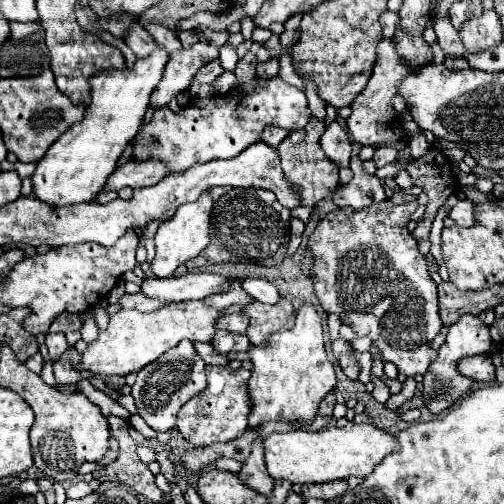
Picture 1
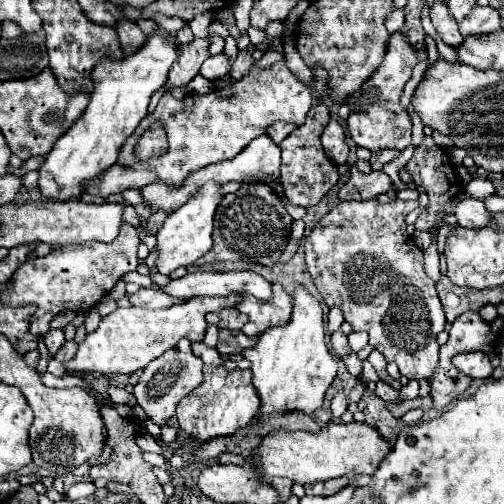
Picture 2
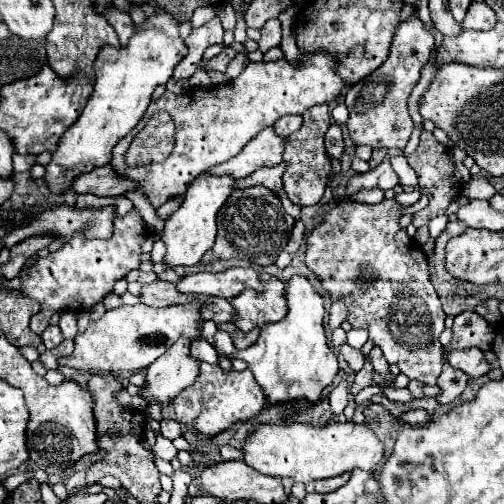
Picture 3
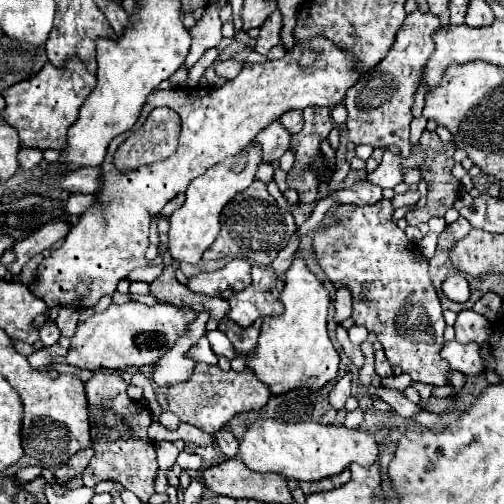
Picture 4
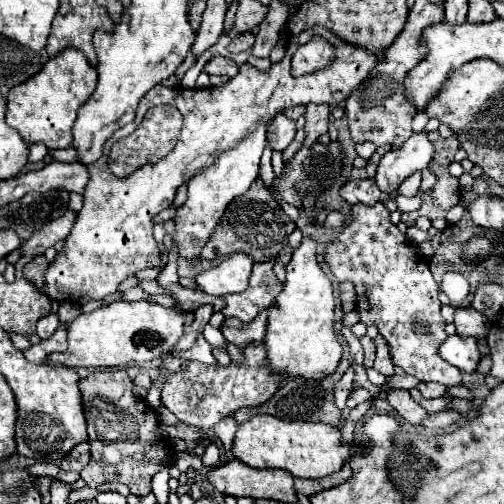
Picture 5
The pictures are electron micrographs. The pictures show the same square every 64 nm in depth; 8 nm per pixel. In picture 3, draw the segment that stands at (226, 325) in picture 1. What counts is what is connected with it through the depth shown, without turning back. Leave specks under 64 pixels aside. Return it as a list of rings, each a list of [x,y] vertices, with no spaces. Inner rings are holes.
[[[208,298],[208,306],[202,310],[202,318],[204,320],[212,320],[216,324],[226,324],[232,322],[232,318],[236,316],[236,310],[232,308],[232,304],[224,298]]]

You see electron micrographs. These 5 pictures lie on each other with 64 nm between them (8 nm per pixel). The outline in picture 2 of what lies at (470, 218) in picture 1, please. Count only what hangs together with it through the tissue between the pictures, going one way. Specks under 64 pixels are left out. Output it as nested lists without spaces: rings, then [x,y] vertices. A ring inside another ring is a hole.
[[[464,198],[458,202],[454,216],[458,220],[458,226],[462,228],[480,228],[480,226],[488,226],[490,222],[490,214],[484,208],[482,200],[474,200],[474,198]]]

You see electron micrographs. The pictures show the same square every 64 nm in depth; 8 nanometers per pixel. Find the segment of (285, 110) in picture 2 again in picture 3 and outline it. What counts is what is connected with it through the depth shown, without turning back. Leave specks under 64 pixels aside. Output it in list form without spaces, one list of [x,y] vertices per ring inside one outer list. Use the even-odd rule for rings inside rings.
[[[318,52],[302,56],[302,62],[304,62],[302,68],[294,68],[286,60],[248,64],[246,70],[226,86],[208,90],[196,88],[190,90],[190,94],[182,96],[164,92],[158,102],[152,102],[148,106],[144,118],[128,133],[128,136],[116,144],[116,148],[112,150],[110,164],[118,174],[126,174],[128,178],[136,180],[138,190],[142,190],[152,202],[152,206],[158,208],[172,196],[184,194],[188,184],[208,168],[234,158],[248,144],[248,140],[252,140],[260,130],[272,126],[278,118],[288,114],[302,116],[308,108],[316,104],[328,104],[342,94],[346,84],[334,72],[336,60],[330,54]],[[158,110],[168,112],[176,124],[176,136],[174,136],[176,144],[172,154],[160,164],[128,168],[124,164],[124,152],[128,150],[128,144],[144,128],[150,116]]]

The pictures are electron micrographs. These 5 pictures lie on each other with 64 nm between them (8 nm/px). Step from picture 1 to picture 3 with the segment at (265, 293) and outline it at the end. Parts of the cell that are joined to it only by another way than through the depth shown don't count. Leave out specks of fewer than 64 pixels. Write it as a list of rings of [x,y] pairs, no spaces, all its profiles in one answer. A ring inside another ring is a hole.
[[[228,268],[220,274],[210,272],[196,272],[186,274],[178,284],[176,290],[182,294],[204,294],[204,296],[220,296],[230,300],[232,296],[238,296],[242,290],[262,290],[262,282],[252,268]]]

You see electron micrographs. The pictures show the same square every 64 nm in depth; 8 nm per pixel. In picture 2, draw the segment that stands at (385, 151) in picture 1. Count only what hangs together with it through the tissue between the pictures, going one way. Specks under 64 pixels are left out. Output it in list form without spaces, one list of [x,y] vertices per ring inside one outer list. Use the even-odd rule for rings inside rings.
[[[394,149],[380,150],[380,152],[372,154],[372,158],[370,158],[370,164],[372,164],[372,168],[380,170],[384,164],[388,164],[390,160],[394,160],[394,158],[396,158],[396,156],[399,154],[400,151]]]

